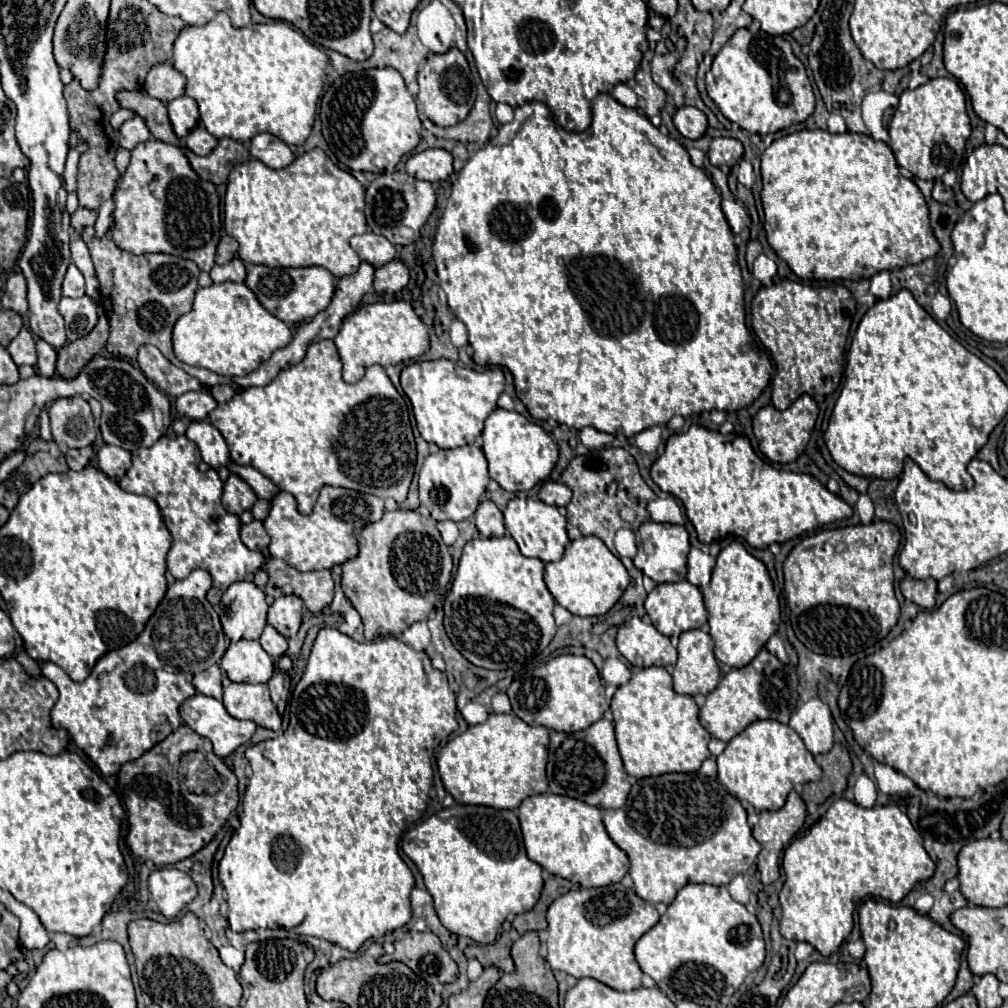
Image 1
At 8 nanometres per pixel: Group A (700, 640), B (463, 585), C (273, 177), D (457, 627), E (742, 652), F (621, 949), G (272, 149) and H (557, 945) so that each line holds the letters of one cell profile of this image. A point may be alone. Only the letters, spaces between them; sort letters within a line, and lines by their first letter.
A
B D
C
E
F H
G

